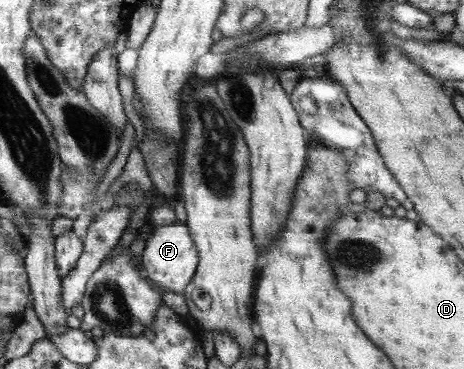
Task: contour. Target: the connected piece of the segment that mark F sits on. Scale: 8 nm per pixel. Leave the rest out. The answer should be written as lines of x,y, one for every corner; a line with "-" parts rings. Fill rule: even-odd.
175,221
170,226
156,227
152,238
145,243
142,262
149,282
174,293
184,294
188,285
192,283
200,263
199,250
194,244
193,235
187,223
183,225

